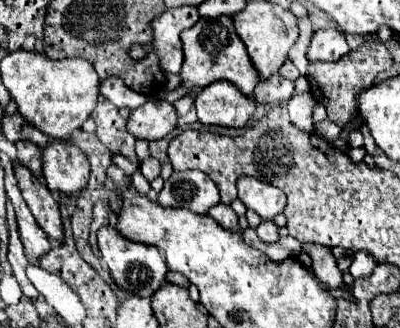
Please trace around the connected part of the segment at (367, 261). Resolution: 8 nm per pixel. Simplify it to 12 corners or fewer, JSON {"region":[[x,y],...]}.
{"region":[[355,253],[349,273],[369,277],[377,261],[369,253]]}

